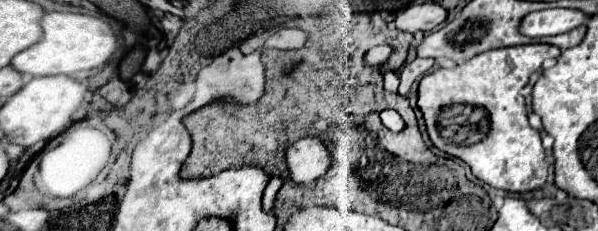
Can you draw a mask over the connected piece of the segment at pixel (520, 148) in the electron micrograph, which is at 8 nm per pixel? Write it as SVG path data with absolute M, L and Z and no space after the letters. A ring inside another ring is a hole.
M535 43L535 45L515 45L515 47L503 47L503 49L491 49L491 51L485 51L453 69L437 69L435 73L429 73L421 79L419 83L419 109L423 111L423 117L425 117L425 123L427 123L427 131L429 131L429 137L433 141L433 145L441 151L447 151L449 155L453 157L459 157L461 161L465 161L471 169L473 169L473 175L485 183L489 183L491 187L497 187L497 189L505 189L505 191L517 191L517 193L523 193L523 191L533 191L537 187L541 187L545 181L547 181L547 169L549 169L549 163L545 161L545 149L541 145L541 133L537 129L533 129L529 125L529 119L527 119L527 105L525 105L525 97L521 95L521 89L529 83L529 77L541 67L541 63L547 59L547 57L559 57L561 49L555 47L555 45L545 45L545 43Z

